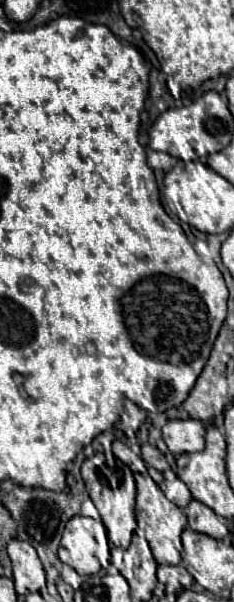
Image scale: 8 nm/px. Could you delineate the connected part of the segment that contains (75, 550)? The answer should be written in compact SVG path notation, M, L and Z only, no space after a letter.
M75 515L63 531L59 545L59 559L73 567L79 575L95 575L101 571L101 563L95 557L97 541L91 533L93 519Z

